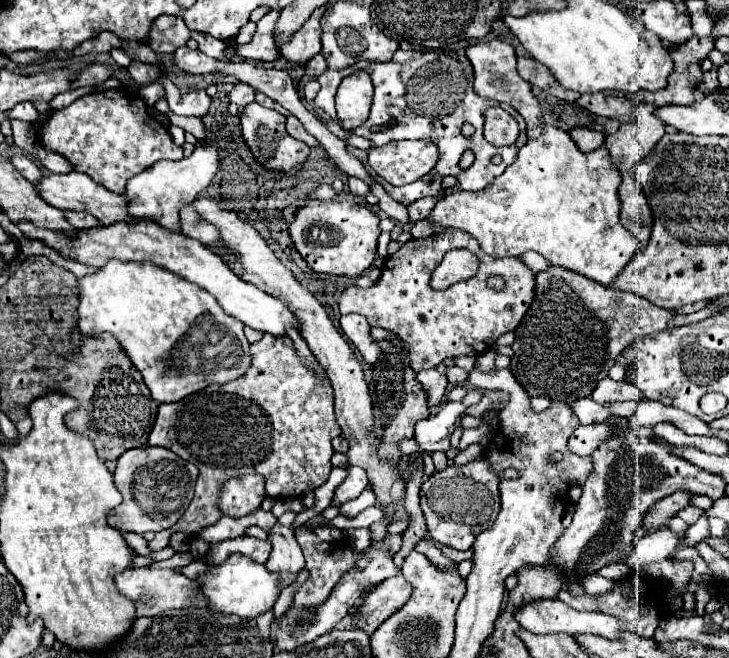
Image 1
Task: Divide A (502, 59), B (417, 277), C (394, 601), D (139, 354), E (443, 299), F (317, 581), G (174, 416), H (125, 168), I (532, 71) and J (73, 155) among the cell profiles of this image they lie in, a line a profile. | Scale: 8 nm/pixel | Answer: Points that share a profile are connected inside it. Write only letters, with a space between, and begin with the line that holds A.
A
B E
C
D
F
G
H J
I

